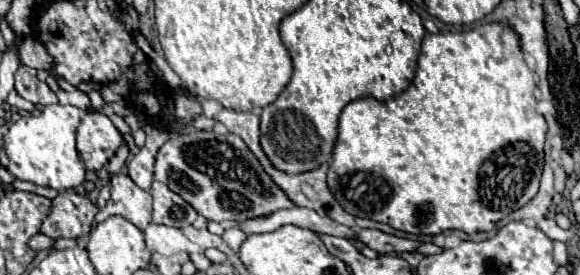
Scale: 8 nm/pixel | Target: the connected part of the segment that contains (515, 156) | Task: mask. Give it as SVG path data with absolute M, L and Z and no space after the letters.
M483 23L475 29L437 34L427 33L421 42L421 55L419 55L415 79L399 97L391 97L389 101L383 101L383 103L373 97L361 97L361 99L347 103L345 109L341 111L339 125L337 125L337 141L333 147L333 163L329 165L329 171L327 171L327 185L333 193L333 197L337 199L337 203L347 213L351 213L355 217L367 217L367 219L373 219L379 223L387 223L393 229L399 229L405 233L439 235L447 229L459 229L459 231L465 231L467 235L471 235L475 231L491 231L499 219L503 219L511 213L511 211L507 211L507 209L511 209L511 205L513 205L513 211L521 209L527 201L531 201L535 197L537 187L539 187L539 177L543 171L543 143L545 143L547 123L545 123L543 115L539 115L535 109L537 101L533 97L533 91L535 91L533 71L525 65L521 49L519 49L519 35L511 27L501 25L501 23Z

